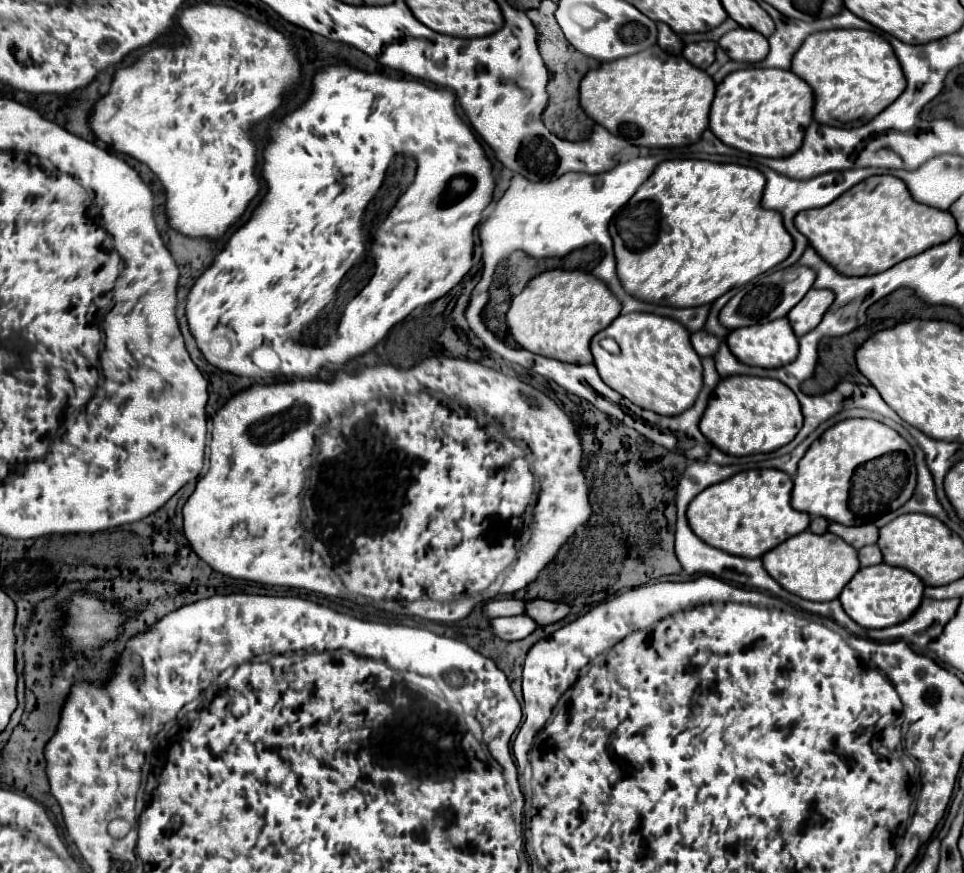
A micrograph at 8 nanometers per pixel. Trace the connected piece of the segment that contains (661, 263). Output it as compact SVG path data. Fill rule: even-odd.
M671 159L659 163L655 173L651 173L613 219L617 277L623 289L647 303L699 307L713 303L731 287L745 285L753 277L779 265L791 253L793 239L783 227L781 215L761 207L763 187L765 177L753 167L701 159Z

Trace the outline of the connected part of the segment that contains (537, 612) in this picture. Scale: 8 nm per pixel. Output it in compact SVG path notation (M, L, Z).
M535 599L527 603L527 615L539 621L539 625L549 625L565 619L571 613L571 607L567 603L559 601L545 601L545 599Z

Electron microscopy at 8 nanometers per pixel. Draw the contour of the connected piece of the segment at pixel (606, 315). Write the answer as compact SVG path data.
M553 269L533 277L513 299L507 311L507 325L515 341L531 353L565 363L591 363L589 341L621 313L621 303L609 287L585 271Z

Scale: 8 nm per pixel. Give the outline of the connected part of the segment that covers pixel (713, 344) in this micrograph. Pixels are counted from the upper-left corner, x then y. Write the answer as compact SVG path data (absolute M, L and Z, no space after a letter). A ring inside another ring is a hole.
M701 329L701 331L691 333L691 343L693 343L693 349L699 353L699 357L711 357L717 353L721 339Z

